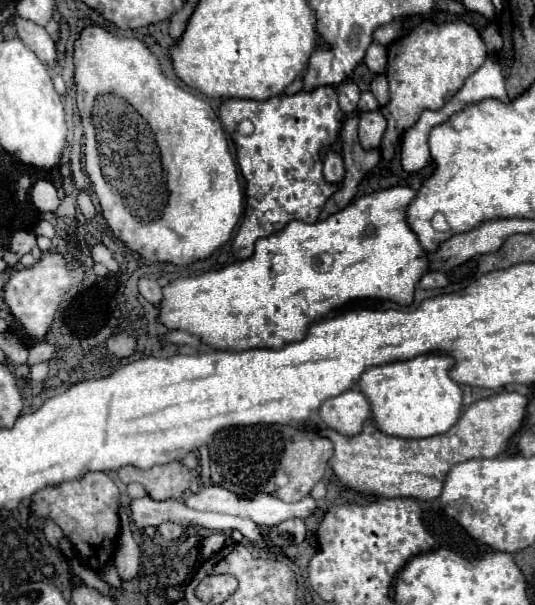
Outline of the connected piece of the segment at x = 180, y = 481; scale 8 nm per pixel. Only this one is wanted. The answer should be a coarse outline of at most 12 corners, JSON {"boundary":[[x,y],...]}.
{"boundary":[[182,463],[136,469],[118,477],[140,483],[154,501],[184,497],[194,473]]}

